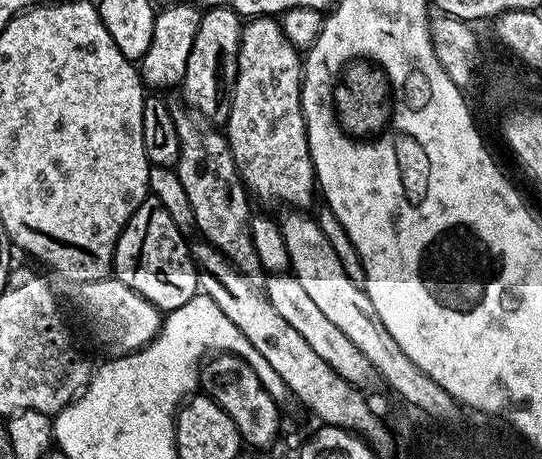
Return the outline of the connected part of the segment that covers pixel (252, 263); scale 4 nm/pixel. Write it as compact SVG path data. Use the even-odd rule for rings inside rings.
M173 99L168 109L174 118L174 127L178 129L178 162L175 169L190 202L195 231L200 231L204 235L201 237L217 248L239 272L256 278L256 275L261 275L262 269L258 262L258 250L254 250L254 238L250 234L254 212L248 209L250 193L244 187L240 171L236 169L227 135L217 125L204 119L196 109L188 107L183 99Z

